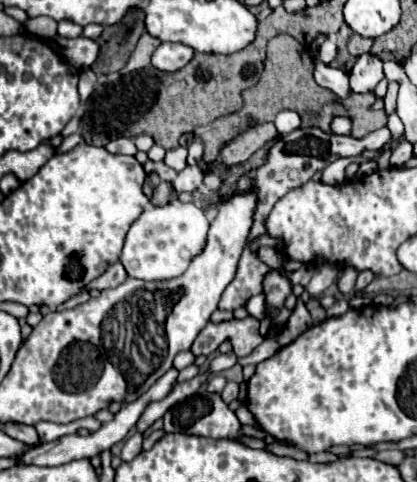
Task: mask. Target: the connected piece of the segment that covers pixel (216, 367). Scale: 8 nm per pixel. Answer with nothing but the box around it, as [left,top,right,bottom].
[208,353,236,375]

